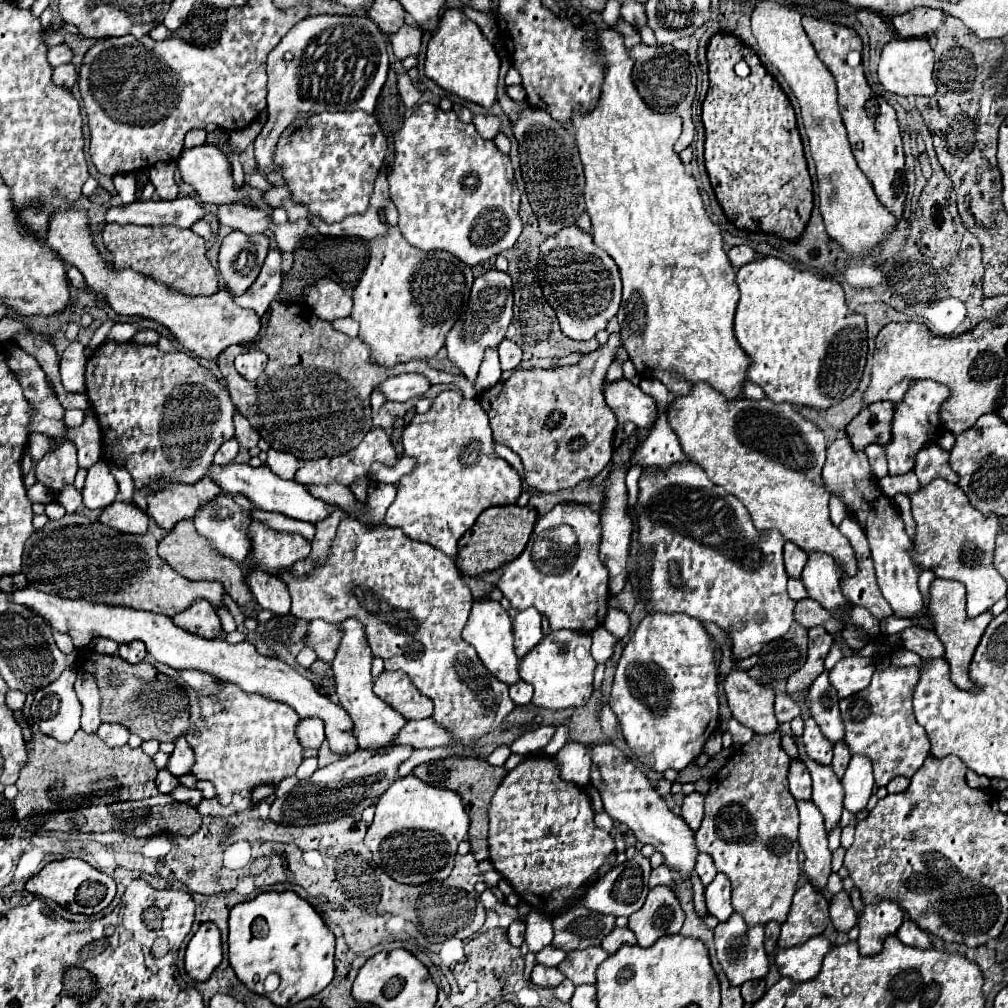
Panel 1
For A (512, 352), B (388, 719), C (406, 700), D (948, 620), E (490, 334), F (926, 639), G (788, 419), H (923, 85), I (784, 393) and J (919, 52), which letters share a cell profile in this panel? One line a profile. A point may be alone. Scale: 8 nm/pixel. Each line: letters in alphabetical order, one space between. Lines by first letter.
A
B
C
D
E
F
G
H J
I

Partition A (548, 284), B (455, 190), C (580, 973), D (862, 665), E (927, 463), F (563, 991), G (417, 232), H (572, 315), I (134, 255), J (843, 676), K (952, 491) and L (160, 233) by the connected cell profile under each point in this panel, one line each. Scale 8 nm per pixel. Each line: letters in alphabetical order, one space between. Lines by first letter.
A H
B G
C
D J
E
F
I L
K

